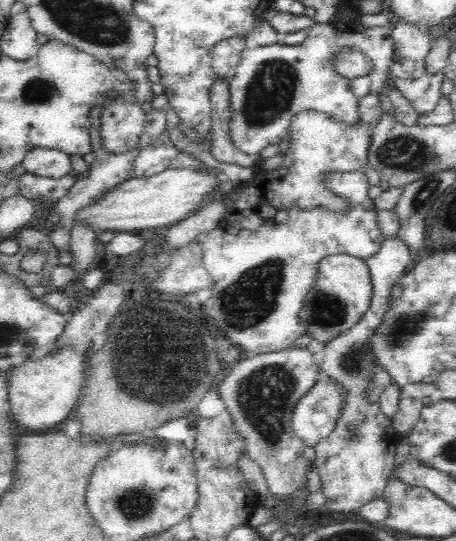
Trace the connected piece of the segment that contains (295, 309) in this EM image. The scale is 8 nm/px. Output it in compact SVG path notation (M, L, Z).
M361 171L332 173L326 177L324 184L338 196L352 202L352 209L348 213L336 215L319 207L306 211L288 207L278 211L272 222L264 222L258 231L246 228L236 230L228 225L202 232L193 239L201 245L201 260L213 283L210 297L203 303L204 313L214 321L214 325L218 325L220 331L224 331L222 335L226 335L225 343L232 343L233 347L254 353L255 356L297 347L296 340L307 334L306 327L301 324L301 314L308 293L316 287L320 261L334 254L353 255L366 261L380 251L383 237L378 225L378 211L374 200L368 196L371 185L365 174Z

